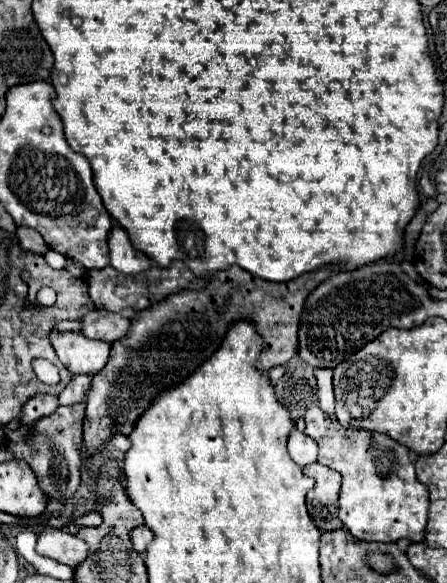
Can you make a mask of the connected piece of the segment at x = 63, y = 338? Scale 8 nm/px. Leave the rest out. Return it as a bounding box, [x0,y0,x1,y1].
[50,332,110,376]

